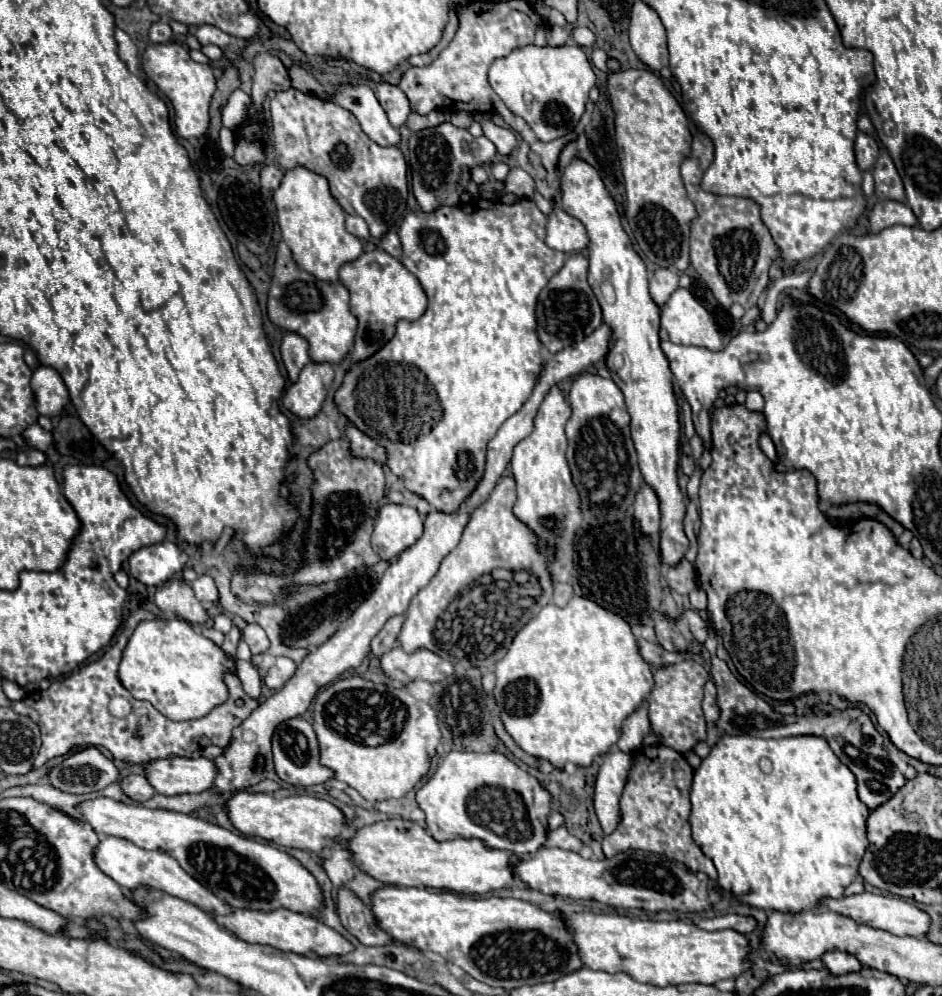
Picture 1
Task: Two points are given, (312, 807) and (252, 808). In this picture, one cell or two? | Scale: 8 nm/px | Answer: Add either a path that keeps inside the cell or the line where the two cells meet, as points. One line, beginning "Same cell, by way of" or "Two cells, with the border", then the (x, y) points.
Same cell, by way of (286, 804)

